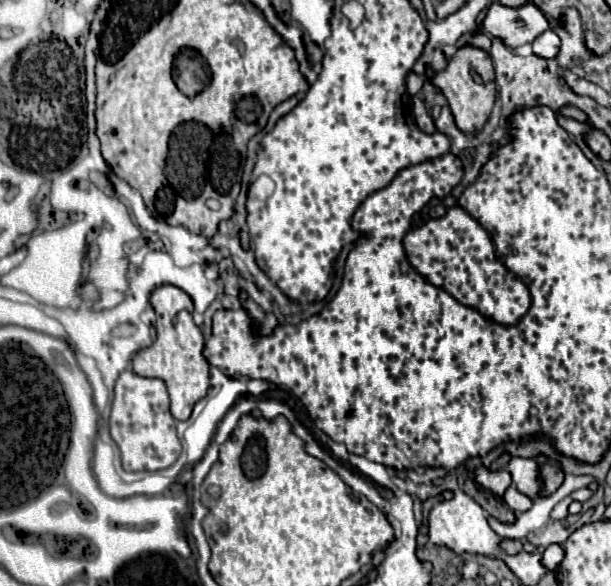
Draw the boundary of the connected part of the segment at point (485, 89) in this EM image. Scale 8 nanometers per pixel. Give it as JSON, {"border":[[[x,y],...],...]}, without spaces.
{"border":[[[471,45],[462,46],[450,56],[444,70],[432,70],[428,66],[424,76],[436,88],[440,88],[440,92],[446,96],[450,110],[456,118],[456,124],[462,132],[476,132],[486,124],[486,120],[492,112],[492,106],[494,106],[496,84],[494,84],[494,68],[492,68],[490,56],[484,50],[478,50]]]}

